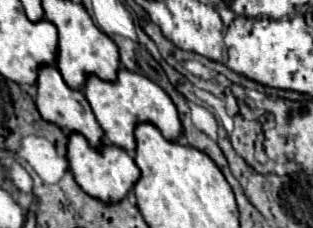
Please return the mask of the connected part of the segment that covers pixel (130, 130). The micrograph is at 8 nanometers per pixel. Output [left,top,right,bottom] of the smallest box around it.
[84,68,182,152]

